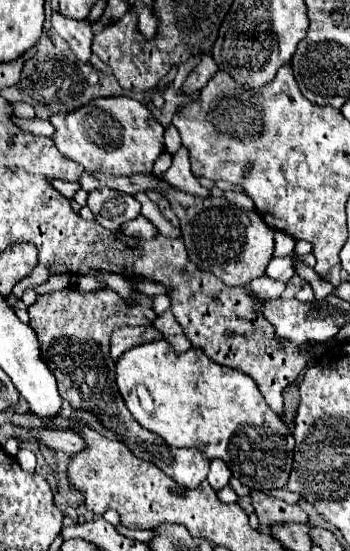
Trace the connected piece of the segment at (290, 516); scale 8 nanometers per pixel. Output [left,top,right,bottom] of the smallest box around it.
[252,491,308,527]

